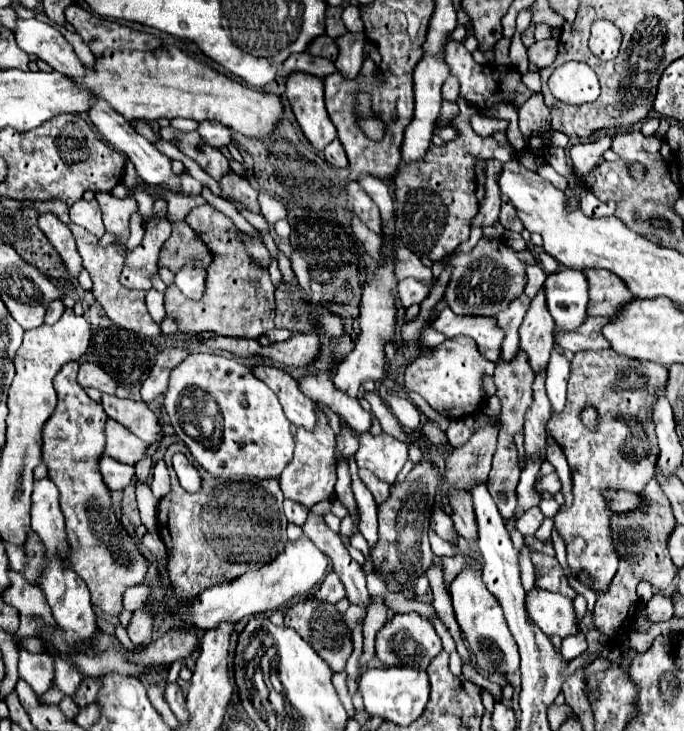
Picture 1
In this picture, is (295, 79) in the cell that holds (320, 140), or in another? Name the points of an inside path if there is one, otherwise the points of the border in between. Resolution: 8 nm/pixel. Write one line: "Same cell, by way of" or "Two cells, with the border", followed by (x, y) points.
Same cell, by way of (307, 110)

